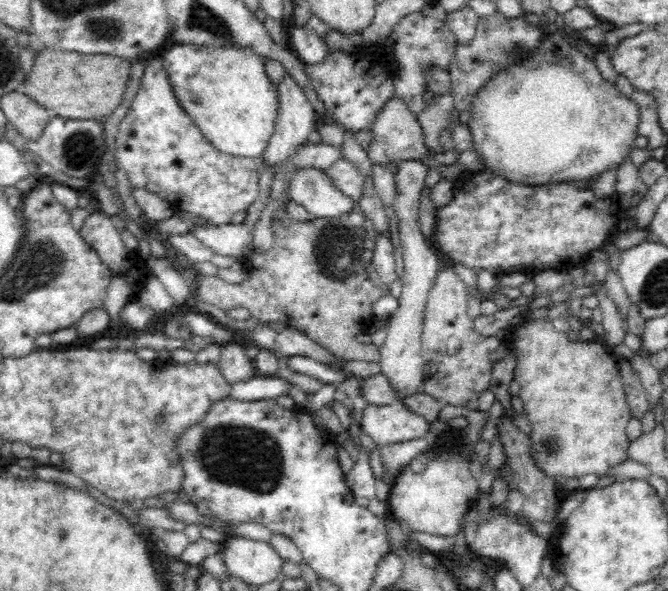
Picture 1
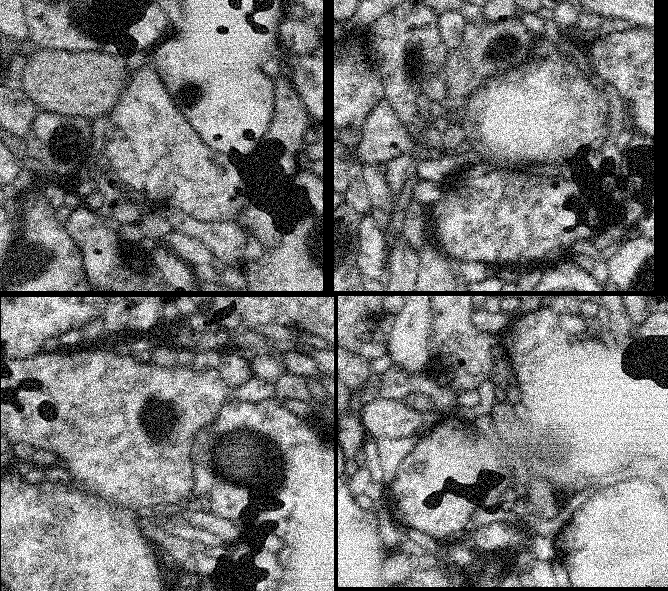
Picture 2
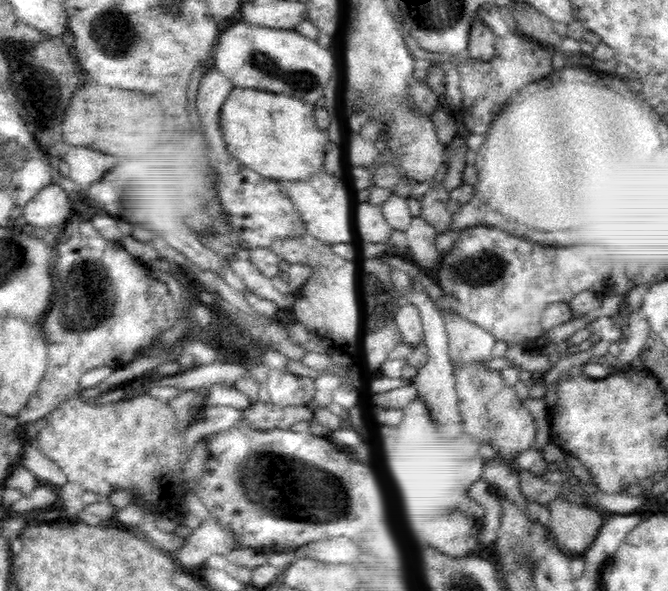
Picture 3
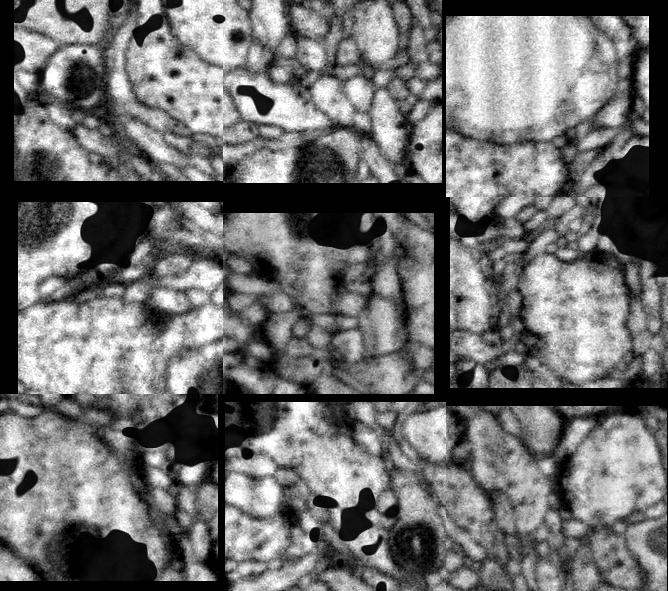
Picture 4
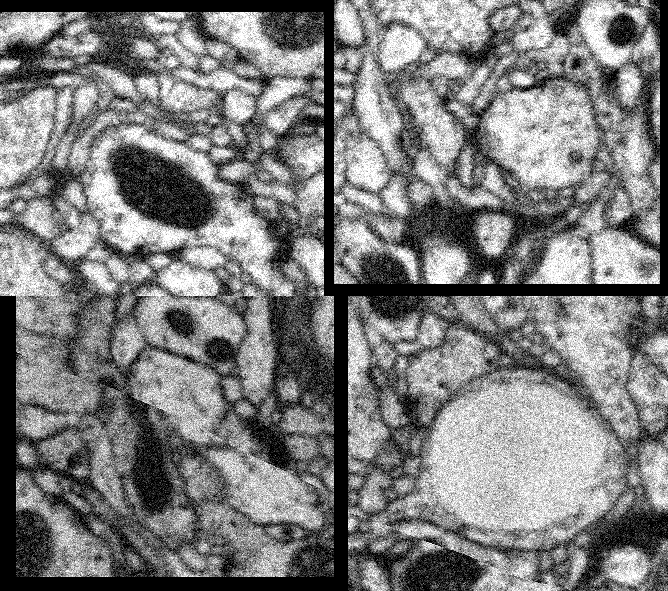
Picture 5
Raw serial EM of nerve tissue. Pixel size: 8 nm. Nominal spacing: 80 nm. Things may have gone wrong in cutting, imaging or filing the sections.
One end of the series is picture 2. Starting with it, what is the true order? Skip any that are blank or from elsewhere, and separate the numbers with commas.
2, 1, 4, 3, 5

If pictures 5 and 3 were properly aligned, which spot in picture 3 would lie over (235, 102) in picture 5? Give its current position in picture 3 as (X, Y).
(343, 388)

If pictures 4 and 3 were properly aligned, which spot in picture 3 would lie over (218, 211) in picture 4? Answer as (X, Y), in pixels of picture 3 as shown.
(270, 307)

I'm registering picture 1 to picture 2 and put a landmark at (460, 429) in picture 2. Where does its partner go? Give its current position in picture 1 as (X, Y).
(457, 434)

